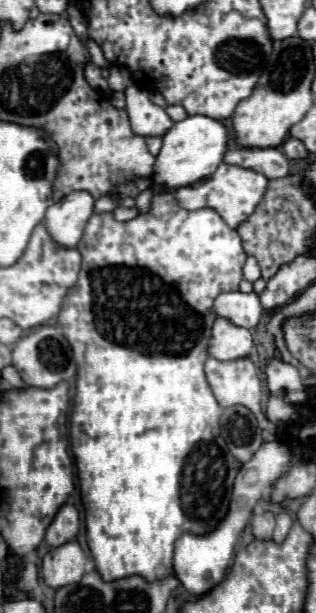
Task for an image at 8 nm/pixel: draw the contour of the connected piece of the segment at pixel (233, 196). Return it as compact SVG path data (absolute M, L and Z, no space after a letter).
M222 164L220 170L216 170L216 174L212 174L212 178L204 178L200 182L194 182L192 186L178 188L176 198L178 198L180 206L184 206L186 210L214 208L230 228L236 228L254 212L254 208L258 206L264 192L266 192L266 176L262 176L254 170L246 170L242 166Z

